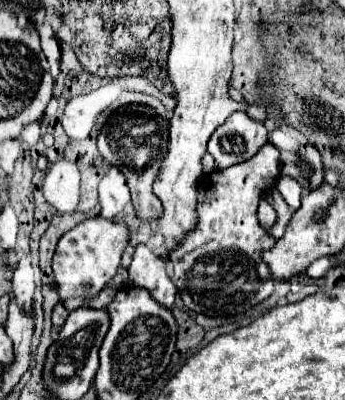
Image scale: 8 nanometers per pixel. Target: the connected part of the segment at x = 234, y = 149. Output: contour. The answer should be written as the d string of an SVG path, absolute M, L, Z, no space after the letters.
M235 111L209 139L209 153L217 161L217 169L227 169L251 159L269 141L263 123L251 119L245 111Z

